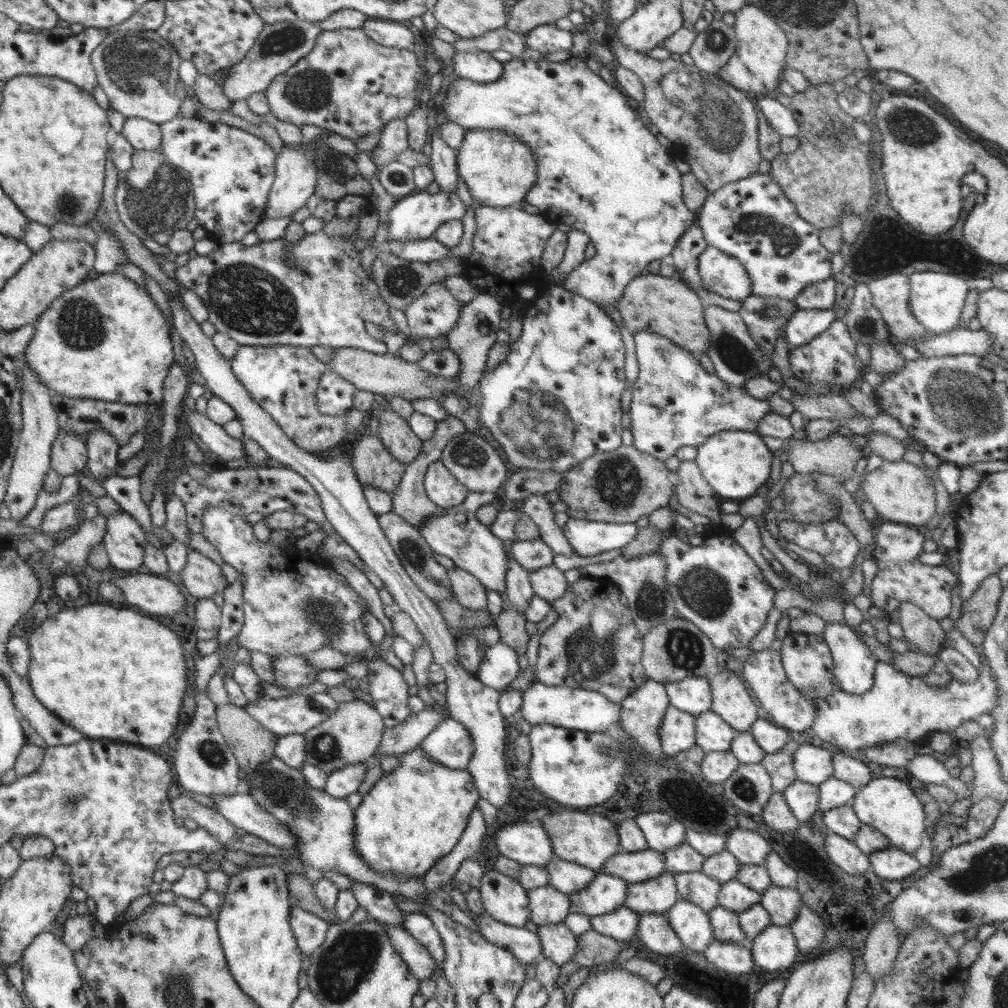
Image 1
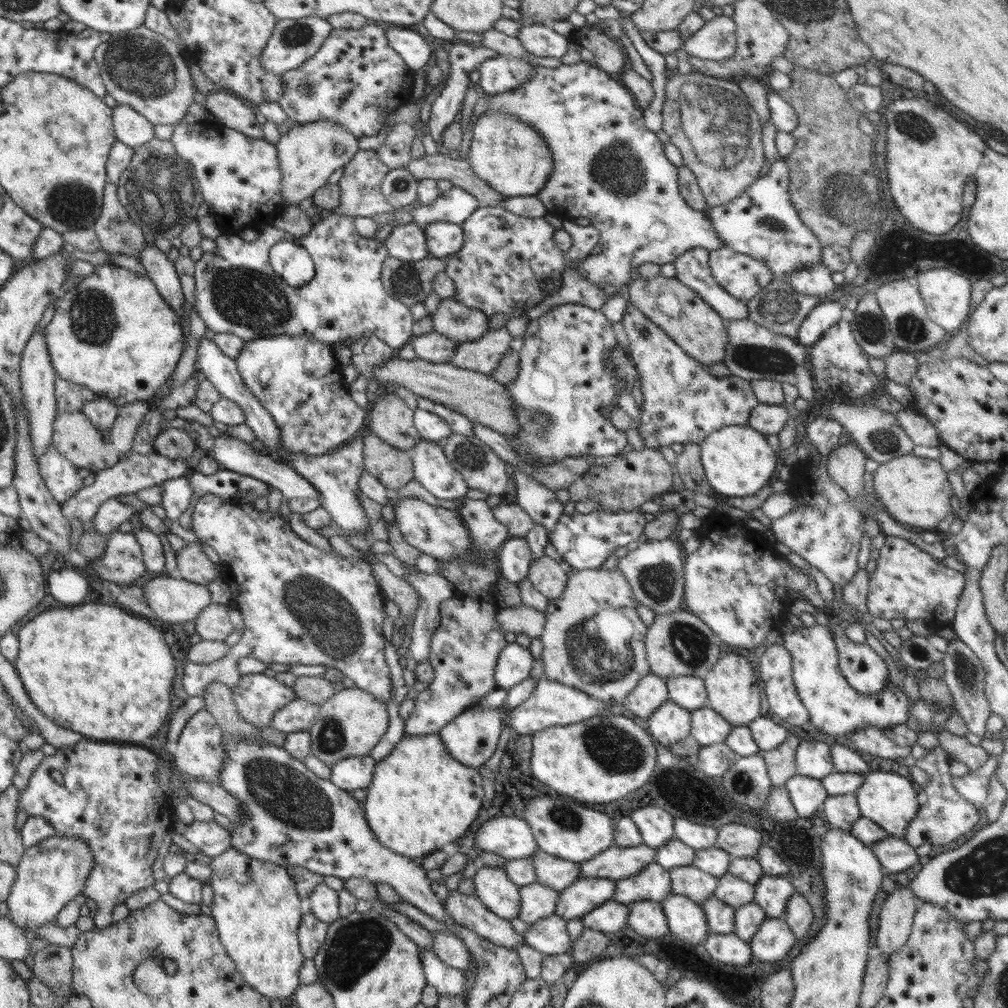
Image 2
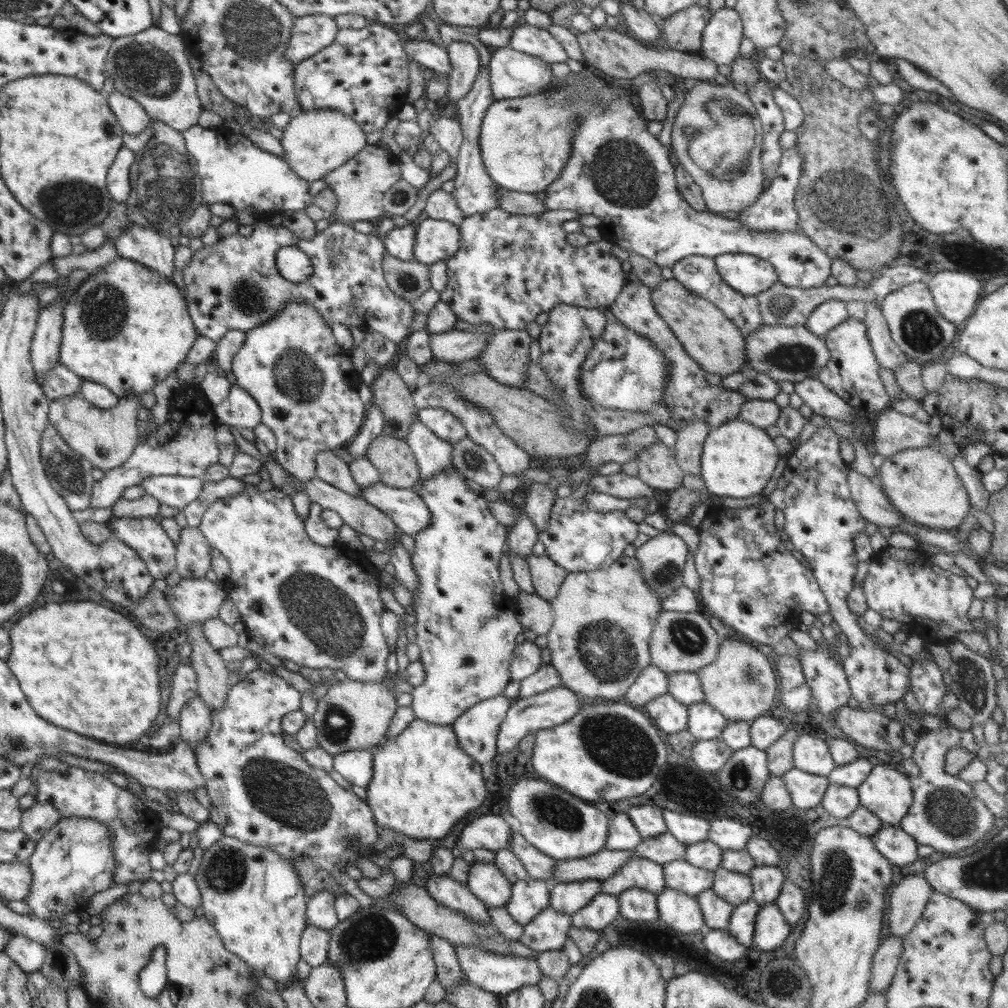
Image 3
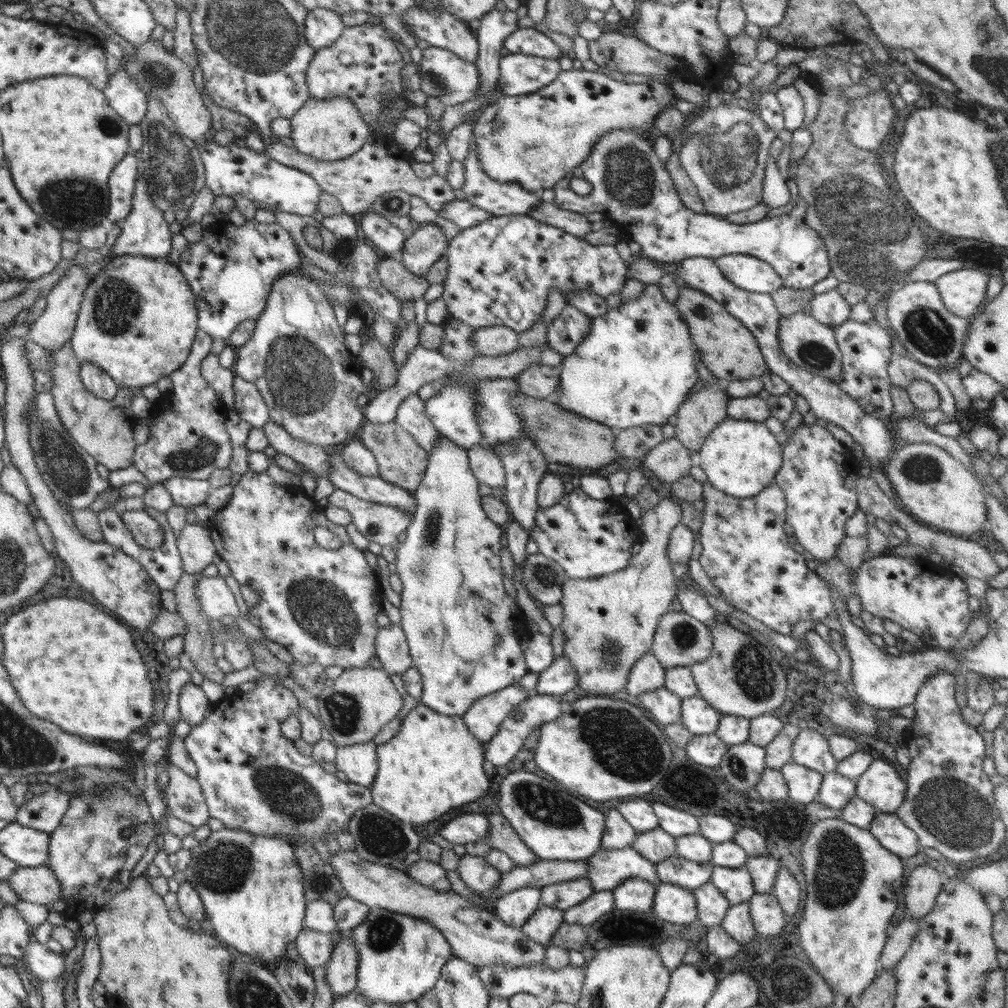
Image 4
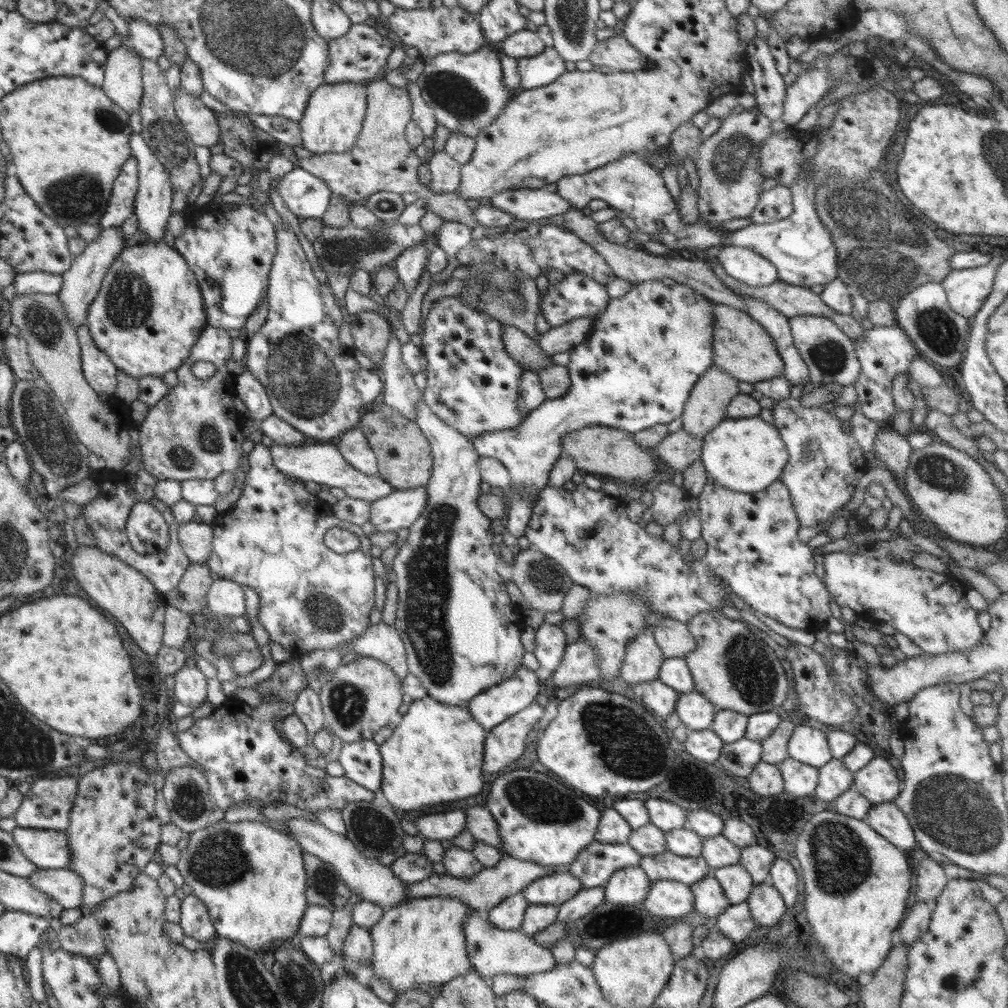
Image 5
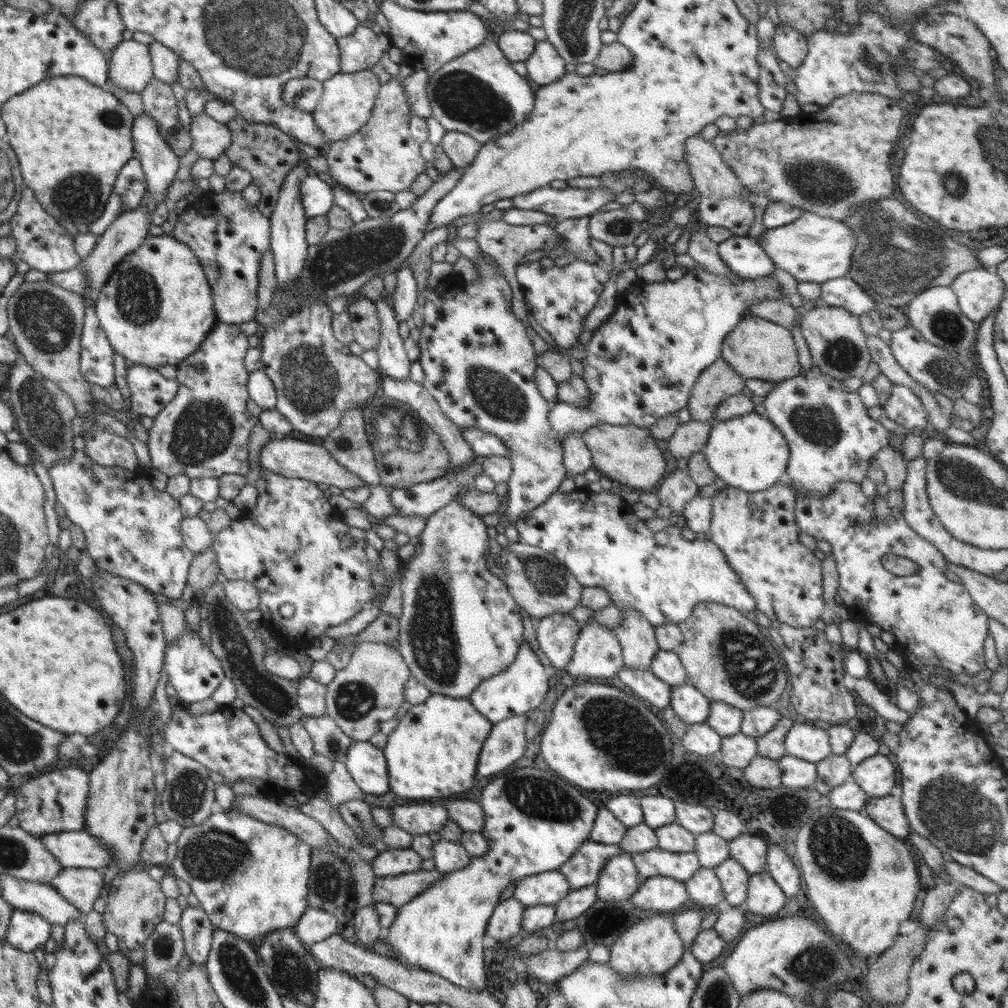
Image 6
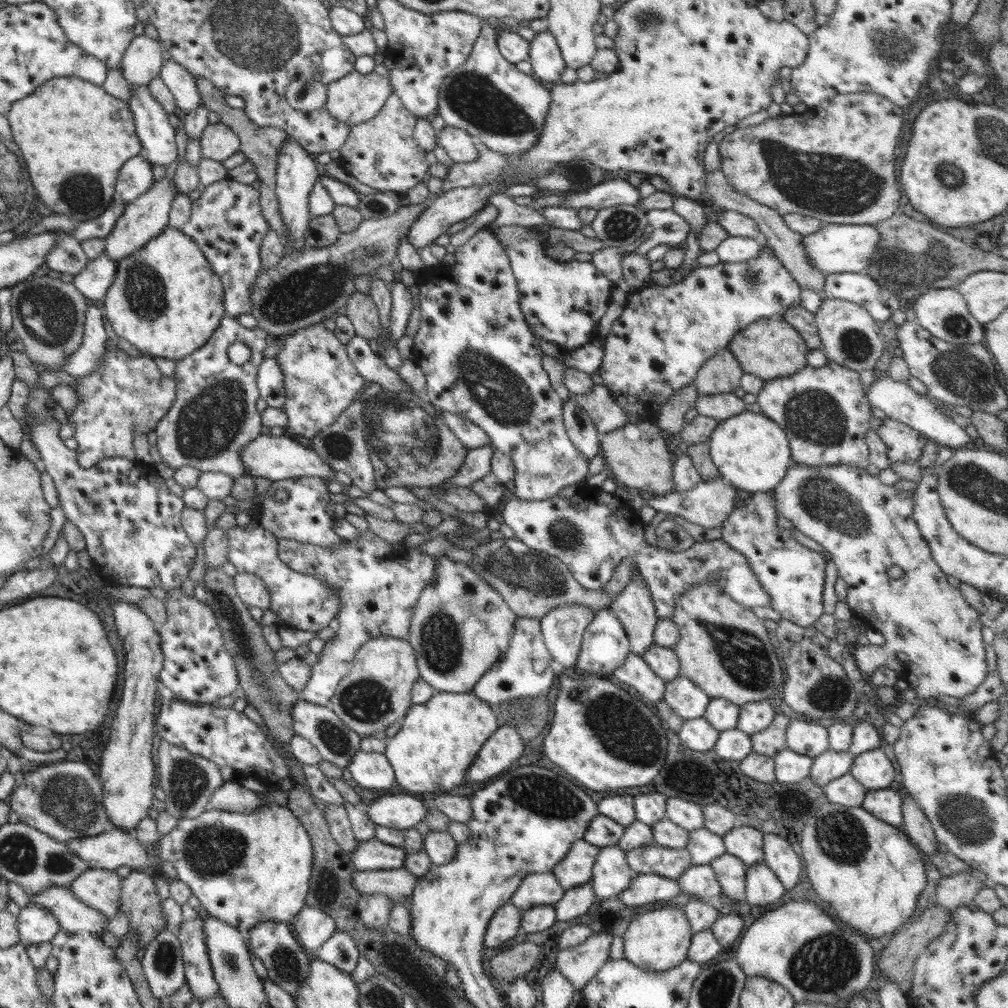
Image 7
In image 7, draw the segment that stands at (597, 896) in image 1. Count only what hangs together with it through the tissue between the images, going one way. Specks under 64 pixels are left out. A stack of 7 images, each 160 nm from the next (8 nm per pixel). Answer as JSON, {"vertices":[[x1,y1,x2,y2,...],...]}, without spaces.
{"vertices":[[537,873,526,876,509,900,516,908,528,910,540,905,555,905,565,891,552,873]]}

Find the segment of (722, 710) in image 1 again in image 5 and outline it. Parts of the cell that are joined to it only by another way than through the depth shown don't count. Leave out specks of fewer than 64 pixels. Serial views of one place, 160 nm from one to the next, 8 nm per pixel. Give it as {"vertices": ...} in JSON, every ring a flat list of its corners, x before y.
{"vertices":[[714,611,695,614,687,627,696,639,697,647,694,652,686,653,684,659,693,676,696,692,703,694,719,709,751,715,761,712,778,712,782,710,784,700,788,698,788,678,776,653,763,641,758,631,744,621,733,620,724,614]]}

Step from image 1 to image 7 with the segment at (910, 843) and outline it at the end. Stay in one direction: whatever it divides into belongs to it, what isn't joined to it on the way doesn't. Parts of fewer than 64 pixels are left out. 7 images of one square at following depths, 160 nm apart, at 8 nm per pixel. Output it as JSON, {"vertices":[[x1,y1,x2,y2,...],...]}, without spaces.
{"vertices":[[881,748,853,757,849,773,867,789,886,789,896,772,892,761]]}

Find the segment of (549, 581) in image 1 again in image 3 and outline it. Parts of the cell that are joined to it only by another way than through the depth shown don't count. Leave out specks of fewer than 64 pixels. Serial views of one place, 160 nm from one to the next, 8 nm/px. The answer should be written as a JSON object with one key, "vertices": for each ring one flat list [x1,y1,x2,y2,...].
{"vertices":[[527,556,527,563,533,582,534,592,542,599,553,599,561,589,567,570,558,566,549,556]]}

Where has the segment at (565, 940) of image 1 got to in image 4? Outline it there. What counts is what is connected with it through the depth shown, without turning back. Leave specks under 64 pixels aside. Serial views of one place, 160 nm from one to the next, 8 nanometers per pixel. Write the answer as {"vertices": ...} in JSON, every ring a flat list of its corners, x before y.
{"vertices":[[540,906,520,929,526,936,530,937,530,940,548,947,550,939,564,921,563,911,554,907]]}

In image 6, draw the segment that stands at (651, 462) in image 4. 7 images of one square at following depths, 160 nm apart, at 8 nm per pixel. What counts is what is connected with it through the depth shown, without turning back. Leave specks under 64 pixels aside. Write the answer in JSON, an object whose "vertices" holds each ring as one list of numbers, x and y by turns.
{"vertices":[[691,419,679,423,668,441,668,450,675,459,688,459,694,453,702,453,711,431,712,424]]}

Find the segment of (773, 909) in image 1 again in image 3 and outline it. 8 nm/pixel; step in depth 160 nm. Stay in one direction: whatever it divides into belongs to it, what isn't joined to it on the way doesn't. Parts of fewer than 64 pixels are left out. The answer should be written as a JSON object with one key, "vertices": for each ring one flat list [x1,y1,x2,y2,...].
{"vertices":[[756,865,748,876,753,887,752,899,760,906,774,903,786,880,780,868,774,865]]}

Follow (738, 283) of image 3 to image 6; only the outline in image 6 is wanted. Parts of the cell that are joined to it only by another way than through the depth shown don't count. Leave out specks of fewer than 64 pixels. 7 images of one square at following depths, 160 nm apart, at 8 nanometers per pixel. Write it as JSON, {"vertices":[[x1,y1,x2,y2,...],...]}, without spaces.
{"vertices":[[732,235,718,245,719,257,740,277,773,275,775,265,764,249,749,236]]}

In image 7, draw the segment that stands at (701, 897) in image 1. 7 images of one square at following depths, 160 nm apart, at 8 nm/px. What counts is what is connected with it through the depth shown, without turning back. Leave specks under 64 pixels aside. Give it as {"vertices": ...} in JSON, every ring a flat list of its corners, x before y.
{"vertices":[[658,844,638,846,625,852,628,866,638,874,659,875,677,881,692,866,685,848,667,848]]}

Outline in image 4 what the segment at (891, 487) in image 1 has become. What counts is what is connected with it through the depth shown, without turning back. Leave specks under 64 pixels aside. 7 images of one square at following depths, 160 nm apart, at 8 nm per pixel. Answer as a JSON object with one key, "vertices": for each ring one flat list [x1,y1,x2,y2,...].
{"vertices":[[914,443,900,447,895,455,884,466,880,467,888,477,900,504,906,511,922,524,935,530,940,530,960,537,979,539,987,522,986,495,983,485,968,472,966,466,958,464,949,452,942,450,938,445,928,443]]}

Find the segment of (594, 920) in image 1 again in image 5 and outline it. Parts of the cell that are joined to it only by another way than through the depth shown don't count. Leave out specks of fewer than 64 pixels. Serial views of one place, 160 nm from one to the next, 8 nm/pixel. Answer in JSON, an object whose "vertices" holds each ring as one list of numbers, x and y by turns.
{"vertices":[[600,886,580,890,574,898,557,906,557,921,566,923,586,916,604,902,605,896,605,888]]}

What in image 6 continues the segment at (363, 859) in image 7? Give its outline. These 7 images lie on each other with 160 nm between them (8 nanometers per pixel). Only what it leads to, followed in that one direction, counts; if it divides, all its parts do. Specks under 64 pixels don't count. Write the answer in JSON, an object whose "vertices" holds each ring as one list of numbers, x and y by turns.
{"vertices":[[392,847,380,852,371,863,371,868,376,877,384,878,418,872,422,862,424,860,414,850]]}

